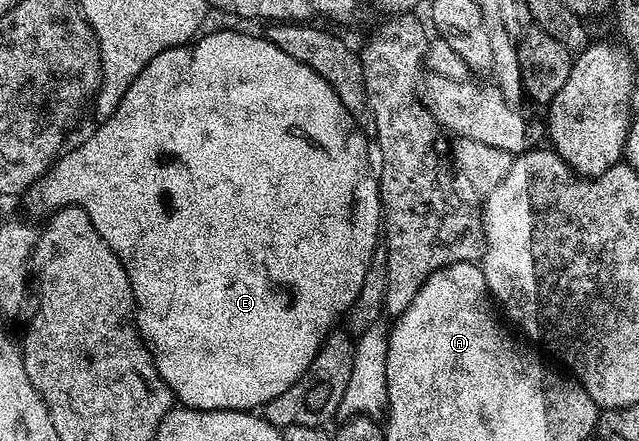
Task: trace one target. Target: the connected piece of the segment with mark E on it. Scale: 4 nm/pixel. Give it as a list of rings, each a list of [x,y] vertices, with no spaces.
[[[213,32],[210,36],[204,36],[202,35],[190,43],[179,44],[175,48],[163,50],[155,58],[151,58],[151,62],[147,62],[147,66],[143,66],[139,78],[135,78],[135,82],[131,82],[131,86],[127,86],[127,94],[123,94],[123,102],[119,102],[115,114],[111,114],[111,118],[100,121],[96,125],[98,128],[94,130],[93,136],[87,137],[78,148],[71,149],[66,156],[64,153],[53,167],[33,185],[31,197],[33,196],[34,202],[39,207],[49,208],[48,210],[56,210],[70,204],[77,204],[83,210],[87,210],[95,230],[99,230],[103,242],[107,242],[107,246],[111,246],[111,250],[121,259],[121,265],[127,270],[127,278],[131,282],[133,303],[136,308],[137,330],[140,332],[142,340],[145,341],[145,345],[149,347],[149,353],[153,356],[159,374],[169,383],[169,389],[173,392],[174,397],[184,407],[191,408],[194,412],[243,412],[260,409],[267,402],[279,398],[279,394],[283,394],[283,390],[287,390],[287,386],[295,386],[295,382],[304,374],[307,366],[311,366],[311,362],[325,341],[325,337],[336,325],[333,323],[340,316],[342,319],[348,313],[349,307],[355,302],[355,297],[359,294],[359,286],[363,286],[363,277],[367,275],[369,263],[373,260],[373,251],[379,246],[379,229],[383,224],[381,189],[378,177],[375,175],[374,165],[373,168],[369,165],[371,144],[370,141],[369,144],[365,141],[368,140],[366,133],[362,132],[361,127],[353,121],[351,114],[343,106],[343,102],[339,102],[339,94],[335,94],[333,87],[323,78],[319,78],[319,74],[315,74],[315,70],[311,70],[303,62],[297,62],[295,58],[291,58],[291,54],[283,54],[283,50],[279,50],[279,46],[275,46],[261,34],[248,36],[245,32]]]

